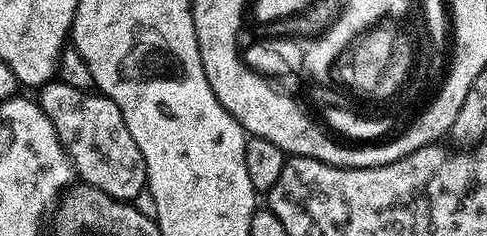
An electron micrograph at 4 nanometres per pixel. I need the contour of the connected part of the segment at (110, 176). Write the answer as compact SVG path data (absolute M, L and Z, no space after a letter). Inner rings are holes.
M61 79L47 82L38 94L38 104L44 115L48 115L52 127L56 127L56 135L70 156L75 174L85 184L127 203L144 192L147 188L144 155L140 155L132 131L128 131L124 123L124 115L120 115L120 107L116 107L112 99L97 91L76 91L76 87Z

